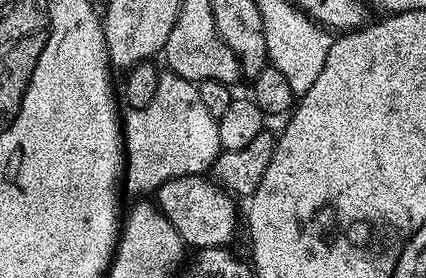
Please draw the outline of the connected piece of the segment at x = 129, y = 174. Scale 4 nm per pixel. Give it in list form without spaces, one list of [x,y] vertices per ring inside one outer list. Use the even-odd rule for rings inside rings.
[[[161,70],[158,77],[158,90],[155,91],[150,105],[133,107],[122,115],[122,134],[124,136],[124,173],[122,187],[132,197],[148,197],[166,181],[174,181],[178,177],[204,175],[222,150],[218,141],[218,125],[216,119],[210,117],[206,104],[198,93],[198,86],[186,77],[178,77],[170,70]]]

